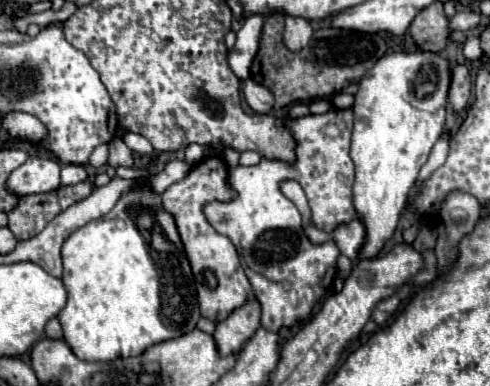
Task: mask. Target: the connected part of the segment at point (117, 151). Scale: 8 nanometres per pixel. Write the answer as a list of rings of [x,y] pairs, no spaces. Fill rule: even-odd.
[[[114,137],[110,143],[110,155],[108,155],[108,165],[132,165],[132,151],[126,147],[126,143],[120,137]]]

